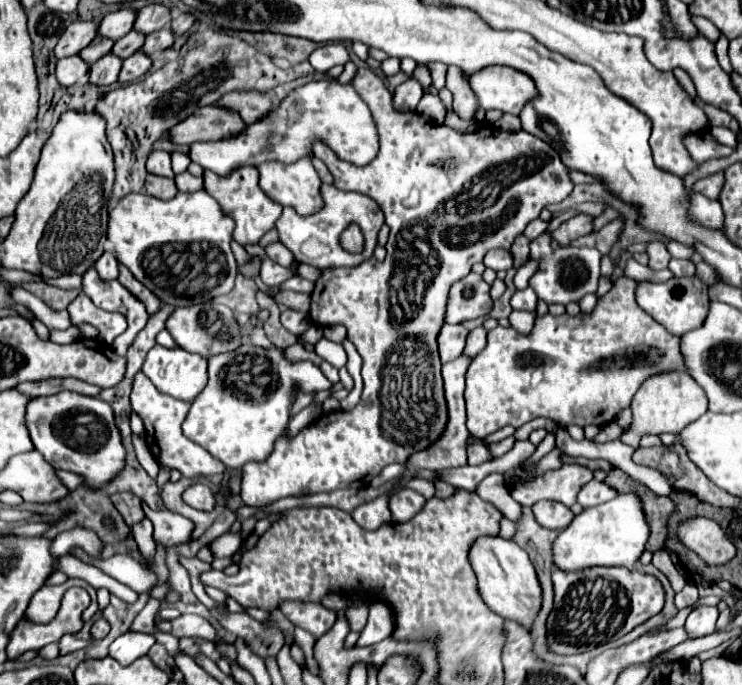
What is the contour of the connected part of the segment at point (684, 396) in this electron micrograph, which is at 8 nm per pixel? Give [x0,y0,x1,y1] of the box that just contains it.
[620,372,708,448]

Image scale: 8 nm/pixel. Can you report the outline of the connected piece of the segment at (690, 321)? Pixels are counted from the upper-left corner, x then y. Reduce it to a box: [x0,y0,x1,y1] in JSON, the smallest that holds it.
[636,278,710,336]

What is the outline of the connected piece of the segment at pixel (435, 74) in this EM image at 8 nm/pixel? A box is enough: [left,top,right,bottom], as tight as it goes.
[428,62,446,90]

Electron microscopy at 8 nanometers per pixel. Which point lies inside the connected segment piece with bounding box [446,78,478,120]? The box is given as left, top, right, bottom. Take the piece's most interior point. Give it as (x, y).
(464, 100)

